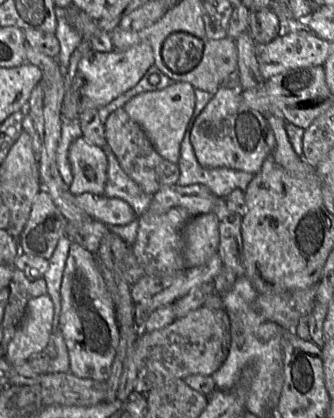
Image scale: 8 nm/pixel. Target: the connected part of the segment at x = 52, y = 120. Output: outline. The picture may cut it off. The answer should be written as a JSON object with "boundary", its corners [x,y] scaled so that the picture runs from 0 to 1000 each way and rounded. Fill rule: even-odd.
{"boundary":[[[75,103],[78,144],[114,158],[126,167],[126,187],[93,222],[78,270],[102,294],[99,354],[117,376],[117,411],[129,450],[138,452],[171,498],[186,507],[210,538],[237,538],[269,522],[228,486],[213,469],[171,402],[171,354],[186,306],[186,251],[195,227],[195,199],[189,165],[171,139],[141,134]]]}

